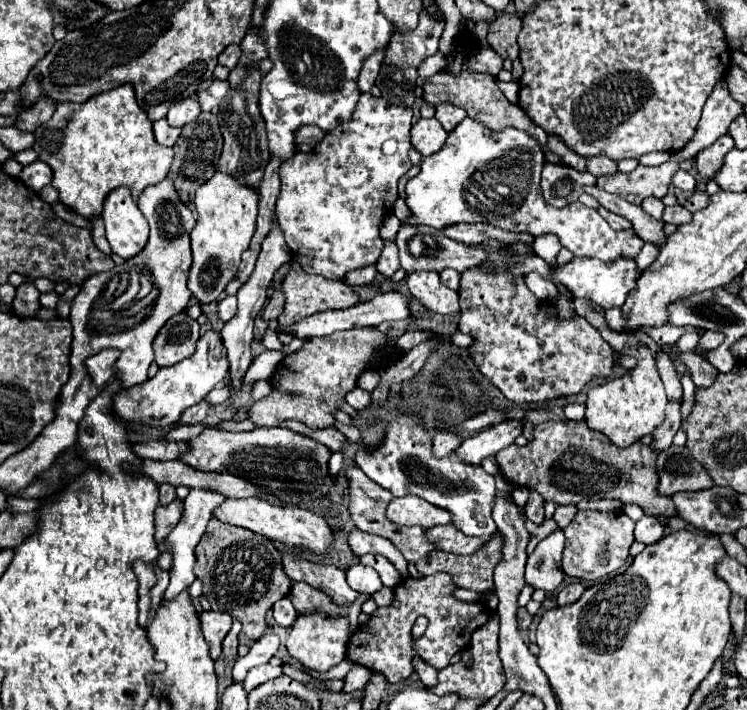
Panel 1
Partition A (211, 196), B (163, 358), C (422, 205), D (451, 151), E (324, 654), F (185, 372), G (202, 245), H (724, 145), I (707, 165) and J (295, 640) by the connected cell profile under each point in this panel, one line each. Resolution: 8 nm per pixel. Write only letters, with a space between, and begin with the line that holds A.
A G
B
C D
E J
F
H I

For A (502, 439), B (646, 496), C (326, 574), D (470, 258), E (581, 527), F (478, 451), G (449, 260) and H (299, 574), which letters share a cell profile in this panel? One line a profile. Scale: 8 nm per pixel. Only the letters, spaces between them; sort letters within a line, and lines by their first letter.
A F
B
C H
D G
E

